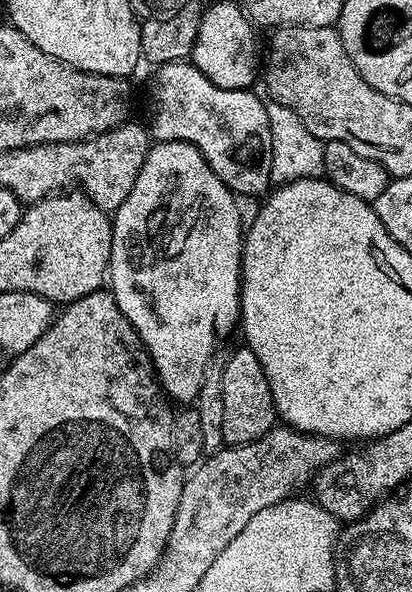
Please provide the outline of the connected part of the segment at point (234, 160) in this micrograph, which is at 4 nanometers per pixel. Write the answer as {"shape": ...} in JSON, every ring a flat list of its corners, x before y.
{"shape":[[174,61,165,66,155,67,154,73,156,75,152,78,152,126,150,125,150,134,156,142,184,142,194,144,202,156,210,164,210,168,214,169,215,175,218,176,223,183,226,183,232,192,238,196,256,196,263,195,271,183,272,171,272,148,273,141,270,137,270,124,269,114,265,101,262,101,253,93,251,89,238,90,238,89,224,89,214,85,213,82,201,72,197,66,193,65,191,61]]}

